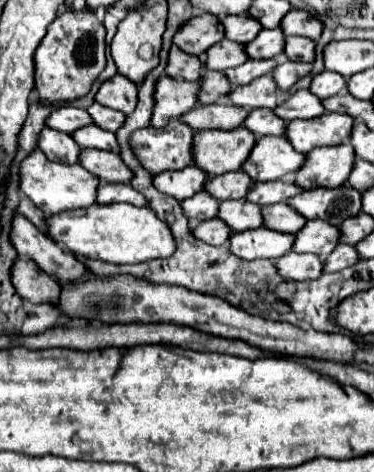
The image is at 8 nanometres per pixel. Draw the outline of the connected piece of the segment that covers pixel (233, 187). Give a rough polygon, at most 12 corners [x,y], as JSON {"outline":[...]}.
{"outline":[[244,171],[210,177],[204,189],[218,201],[242,199],[254,187]]}

